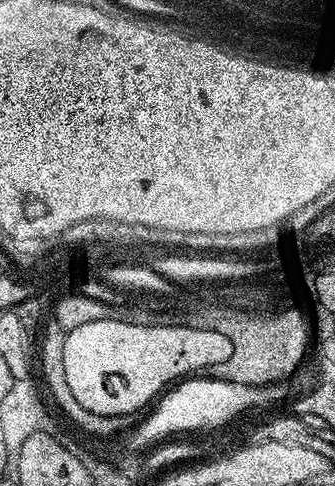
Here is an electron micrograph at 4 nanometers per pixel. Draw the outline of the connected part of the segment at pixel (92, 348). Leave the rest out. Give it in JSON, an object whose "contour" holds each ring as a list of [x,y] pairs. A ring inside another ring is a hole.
{"contour":[[[115,318],[100,320],[99,322],[87,322],[87,326],[79,326],[75,330],[65,332],[63,338],[65,341],[61,344],[61,368],[65,371],[63,382],[67,386],[71,386],[71,394],[75,394],[75,402],[79,402],[79,406],[83,406],[87,410],[91,410],[100,416],[127,416],[132,417],[133,412],[137,412],[140,408],[148,409],[168,389],[177,383],[178,380],[184,380],[194,374],[200,374],[205,364],[213,364],[213,361],[226,356],[229,347],[226,340],[217,337],[211,332],[203,331],[187,331],[176,326],[170,328],[138,328],[134,322],[119,325]]]}

